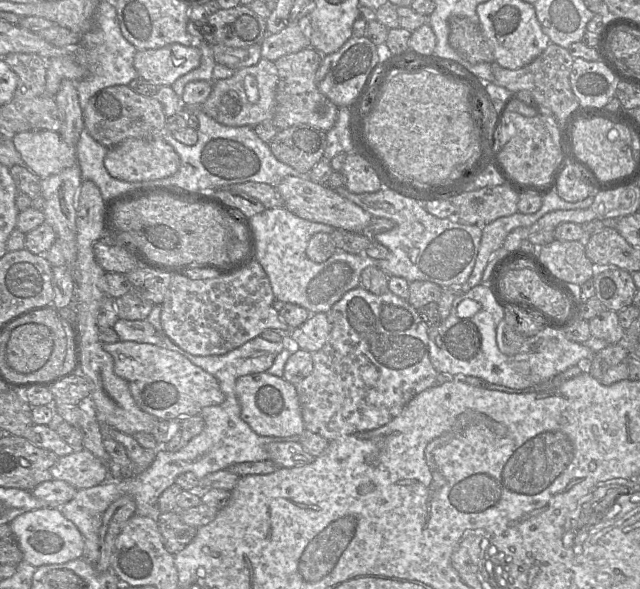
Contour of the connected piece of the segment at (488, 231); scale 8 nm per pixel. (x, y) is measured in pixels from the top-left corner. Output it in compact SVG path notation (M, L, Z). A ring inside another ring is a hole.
M537 211L533 214L523 214L520 212L516 212L513 215L500 217L490 223L482 225L482 239L480 243L480 248L478 255L476 257L474 268L467 279L467 281L462 284L461 287L448 287L448 288L459 288L460 292L466 293L474 286L483 282L483 273L484 270L491 259L491 256L495 251L502 247L506 237L508 234L518 227L529 227L534 224L537 220L539 220L542 216L540 216L540 212Z

